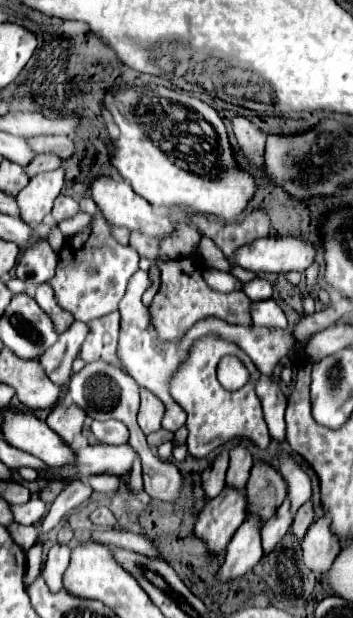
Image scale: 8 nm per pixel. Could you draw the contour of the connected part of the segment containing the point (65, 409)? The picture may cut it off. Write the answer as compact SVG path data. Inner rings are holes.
M60 404L60 406L54 406L50 416L46 418L46 424L60 436L64 438L64 442L72 444L74 436L82 432L82 424L84 424L84 410L78 408L76 404Z

